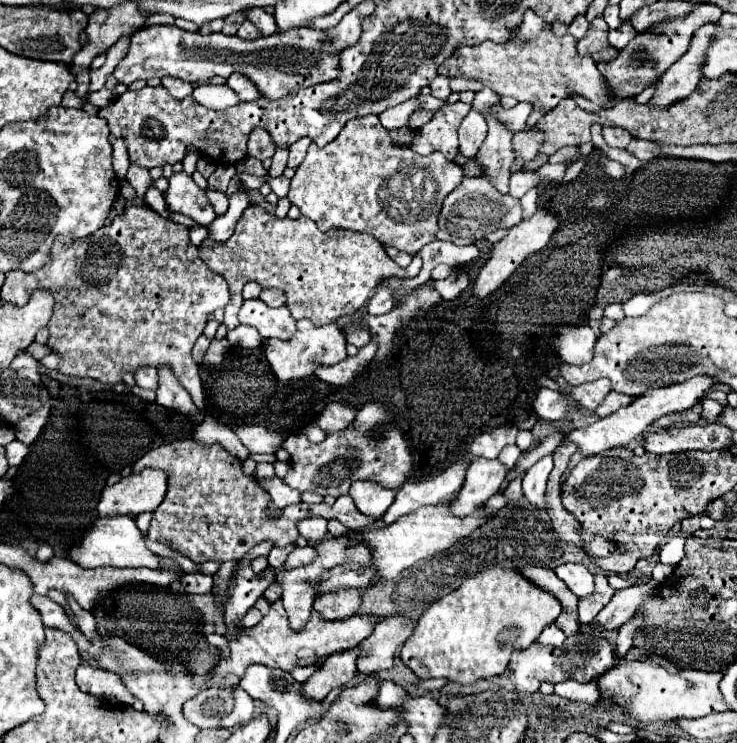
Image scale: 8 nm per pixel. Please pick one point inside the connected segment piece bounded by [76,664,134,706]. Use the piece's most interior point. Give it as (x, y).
(99, 683)

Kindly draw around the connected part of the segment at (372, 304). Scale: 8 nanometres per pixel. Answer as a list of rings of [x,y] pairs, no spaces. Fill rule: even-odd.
[[[380,284],[378,290],[376,290],[376,294],[368,302],[368,314],[378,316],[378,314],[384,314],[384,312],[390,312],[394,308],[394,300],[392,300],[390,292],[392,290],[388,286]]]

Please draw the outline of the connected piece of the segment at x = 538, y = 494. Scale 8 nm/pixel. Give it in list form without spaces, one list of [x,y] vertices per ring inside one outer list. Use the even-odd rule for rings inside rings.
[[[544,456],[524,476],[524,482],[522,482],[524,498],[528,502],[532,502],[534,506],[540,506],[540,508],[546,506],[544,504],[544,492],[546,492],[546,480],[548,480],[550,470],[552,470],[552,456]]]

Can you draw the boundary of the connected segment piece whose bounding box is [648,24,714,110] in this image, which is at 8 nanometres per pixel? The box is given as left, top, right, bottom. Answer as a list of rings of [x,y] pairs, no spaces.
[[[714,24],[702,26],[688,52],[664,72],[664,78],[660,78],[656,92],[648,102],[650,106],[664,110],[692,94],[700,82],[700,54],[704,54],[704,46],[708,46],[708,38],[712,38],[712,26]]]

